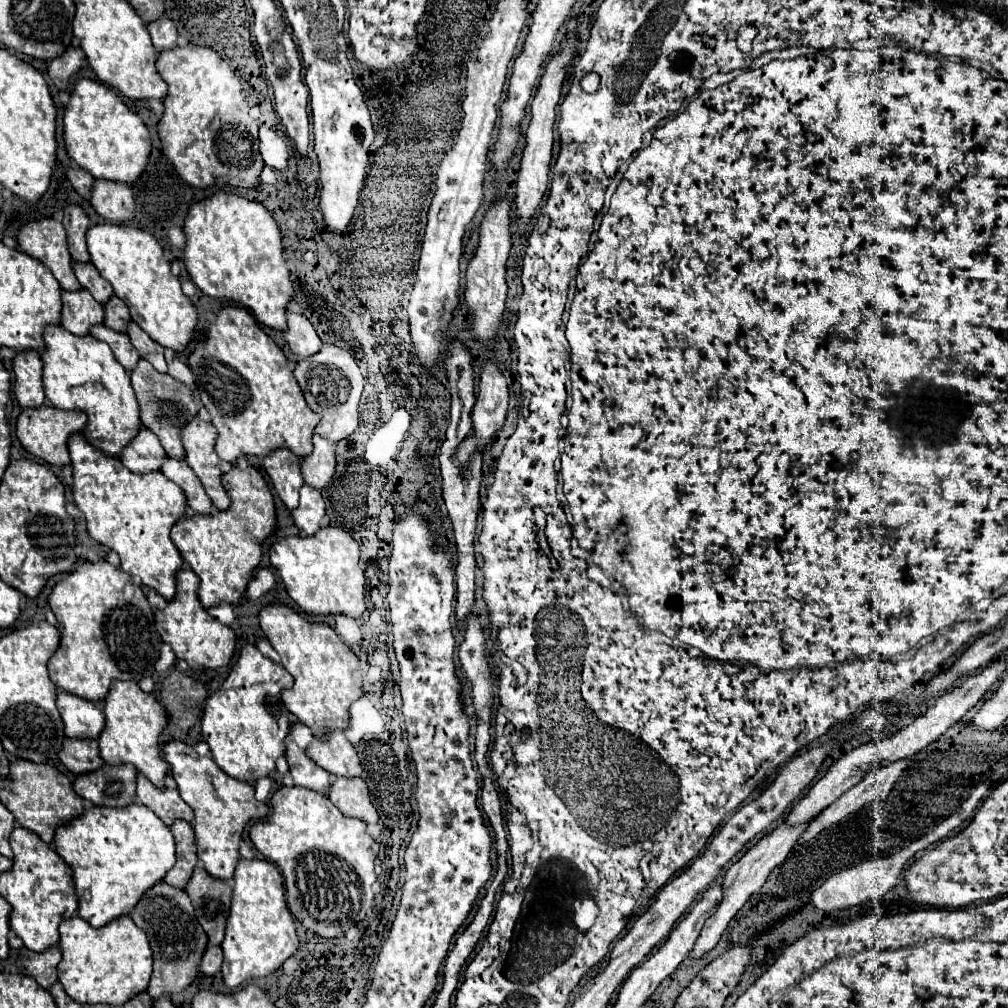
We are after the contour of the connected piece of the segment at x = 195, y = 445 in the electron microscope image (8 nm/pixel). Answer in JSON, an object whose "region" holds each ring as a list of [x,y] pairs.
{"region":[[[199,415],[187,423],[187,427],[181,427],[181,441],[185,447],[185,461],[199,477],[203,489],[211,497],[213,505],[219,509],[229,507],[229,495],[225,493],[221,485],[221,469],[219,469],[219,457],[213,449],[217,431],[211,423],[203,421]]]}

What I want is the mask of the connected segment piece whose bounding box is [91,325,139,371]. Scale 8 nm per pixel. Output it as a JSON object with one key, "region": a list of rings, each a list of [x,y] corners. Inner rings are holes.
{"region":[[[99,325],[99,327],[91,327],[91,335],[93,335],[95,339],[99,339],[99,341],[105,341],[105,343],[113,349],[117,361],[119,361],[127,371],[131,371],[131,369],[137,365],[139,353],[137,353],[135,347],[131,345],[127,333],[111,331],[109,327]]]}

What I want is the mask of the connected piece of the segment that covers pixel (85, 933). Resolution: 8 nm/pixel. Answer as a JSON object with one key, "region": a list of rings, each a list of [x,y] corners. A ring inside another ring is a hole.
{"region":[[[73,915],[59,925],[59,947],[63,953],[57,975],[67,995],[77,1003],[123,1005],[131,995],[145,991],[151,977],[151,947],[147,935],[133,923],[129,915],[93,929],[85,919]]]}

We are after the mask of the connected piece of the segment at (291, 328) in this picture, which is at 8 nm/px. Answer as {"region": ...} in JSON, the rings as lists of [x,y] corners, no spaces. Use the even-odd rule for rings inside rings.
{"region":[[[287,311],[287,329],[283,331],[283,337],[285,337],[289,349],[301,359],[317,353],[323,343],[317,337],[313,325],[307,321],[307,317],[293,313],[293,311]]]}

